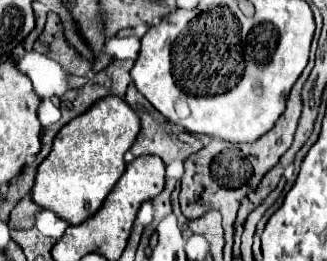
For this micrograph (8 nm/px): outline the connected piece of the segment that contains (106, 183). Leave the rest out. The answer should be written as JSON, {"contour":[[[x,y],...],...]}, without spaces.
{"contour":[[[107,96],[95,102],[85,114],[73,118],[55,136],[51,154],[37,168],[35,184],[31,188],[33,202],[43,210],[55,212],[69,224],[85,222],[101,208],[107,194],[125,172],[123,154],[131,148],[137,134],[139,118],[121,98]]]}

